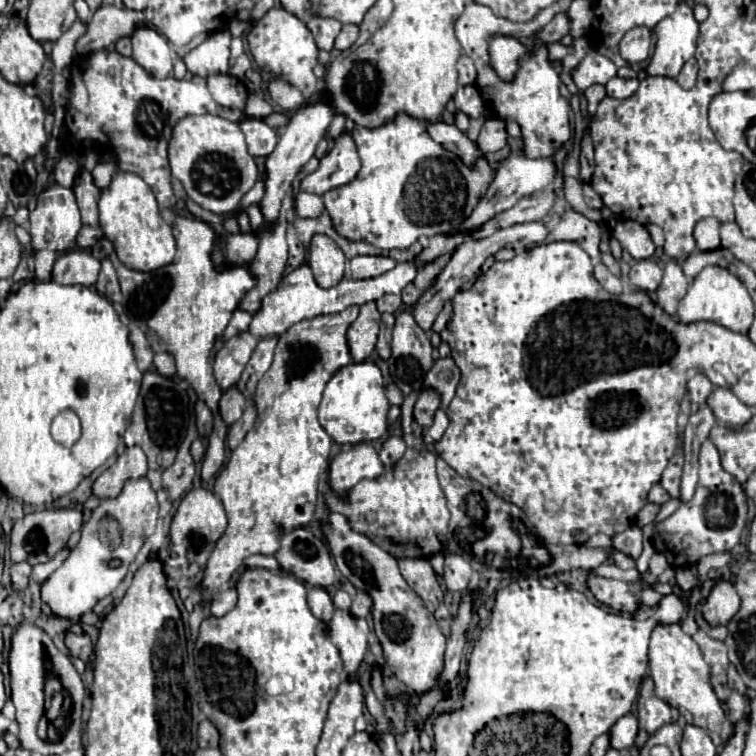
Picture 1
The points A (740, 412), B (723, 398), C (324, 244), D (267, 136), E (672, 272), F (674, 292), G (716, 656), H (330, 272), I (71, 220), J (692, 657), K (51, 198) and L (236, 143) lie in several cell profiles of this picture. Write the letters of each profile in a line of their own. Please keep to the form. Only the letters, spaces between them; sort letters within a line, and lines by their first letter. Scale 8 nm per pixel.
A B
C H
D
E F
G
I K
J
L

